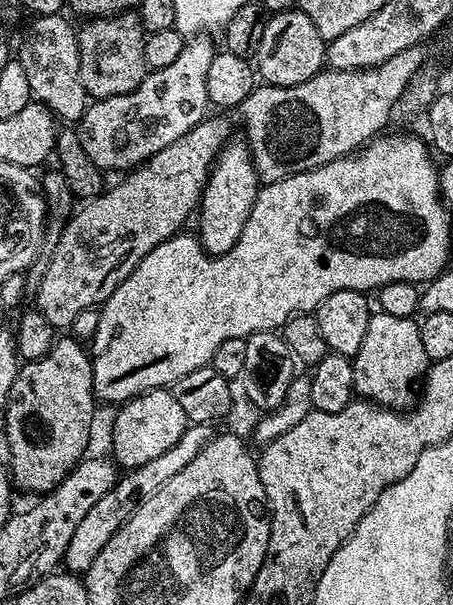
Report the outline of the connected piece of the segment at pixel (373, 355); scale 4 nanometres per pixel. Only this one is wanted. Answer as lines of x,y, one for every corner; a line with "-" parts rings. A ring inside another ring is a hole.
382,311
372,312
365,339
355,352
353,364
355,391
360,398
396,411
412,408
417,397
417,382
429,368
425,347
421,344
419,321

